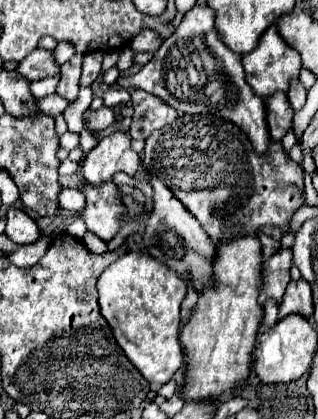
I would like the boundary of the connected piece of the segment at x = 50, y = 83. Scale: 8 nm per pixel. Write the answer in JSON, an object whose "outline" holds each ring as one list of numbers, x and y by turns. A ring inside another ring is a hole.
{"outline":[[48,76,48,78,42,78,42,80,32,82,30,84,30,90,32,90,32,94,36,94,40,98,40,96,54,94,56,92,56,86,58,86,58,76]]}

